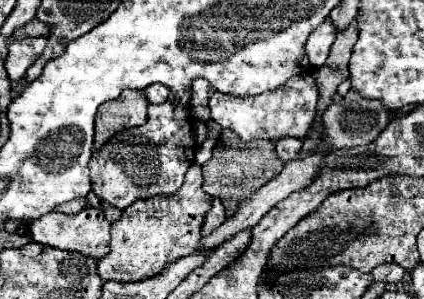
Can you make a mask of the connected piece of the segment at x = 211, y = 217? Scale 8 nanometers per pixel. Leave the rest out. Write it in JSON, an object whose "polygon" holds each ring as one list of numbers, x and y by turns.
{"polygon":[[214,198,214,204,212,204,212,210,206,214,206,222,202,226,202,236,208,236,214,228,218,228,222,222,226,220,224,216,224,206,218,198]]}

